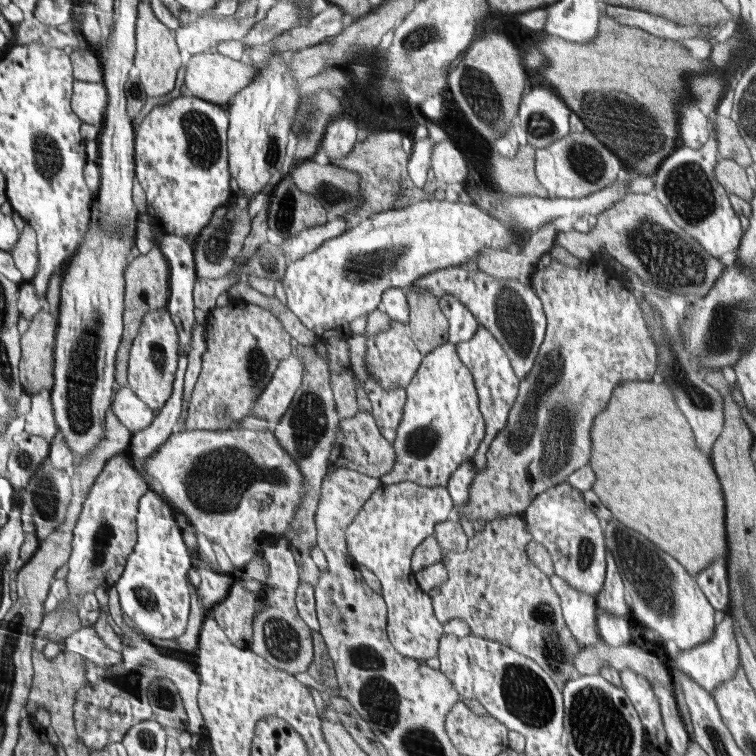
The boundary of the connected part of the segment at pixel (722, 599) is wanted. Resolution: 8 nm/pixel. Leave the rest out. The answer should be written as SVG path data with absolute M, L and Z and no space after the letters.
M722 560L712 562L708 569L695 576L698 586L704 591L706 598L712 603L718 615L730 609L730 586L726 563Z

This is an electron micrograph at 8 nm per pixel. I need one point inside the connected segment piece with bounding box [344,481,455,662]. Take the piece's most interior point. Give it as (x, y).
(396, 518)

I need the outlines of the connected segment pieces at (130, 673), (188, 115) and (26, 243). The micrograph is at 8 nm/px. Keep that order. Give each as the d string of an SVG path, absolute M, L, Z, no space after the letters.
M116 585L107 589L107 595L109 612L124 632L120 650L122 662L102 668L84 658L88 684L76 692L74 700L74 727L78 741L82 741L88 750L102 749L112 742L122 742L124 735L132 726L154 717L149 704L148 685L164 677L168 677L179 689L188 715L187 731L202 733L205 722L198 706L198 691L201 684L197 670L193 670L188 663L179 658L163 654L150 640L136 634L131 627L121 622L123 612Z
M183 93L178 98L174 98L171 102L155 106L144 118L138 126L137 138L137 157L135 158L138 175L138 182L145 190L147 199L147 214L150 216L152 225L160 228L165 234L180 236L185 239L186 236L198 236L202 229L209 225L214 217L214 211L219 206L224 206L230 200L230 164L228 164L228 152L226 152L226 130L228 130L228 112L224 112L220 106L214 105L212 102L205 102L204 99L195 98L191 93Z
M22 223L21 227L22 236L10 253L24 282L31 282L38 270L37 234L28 223Z

